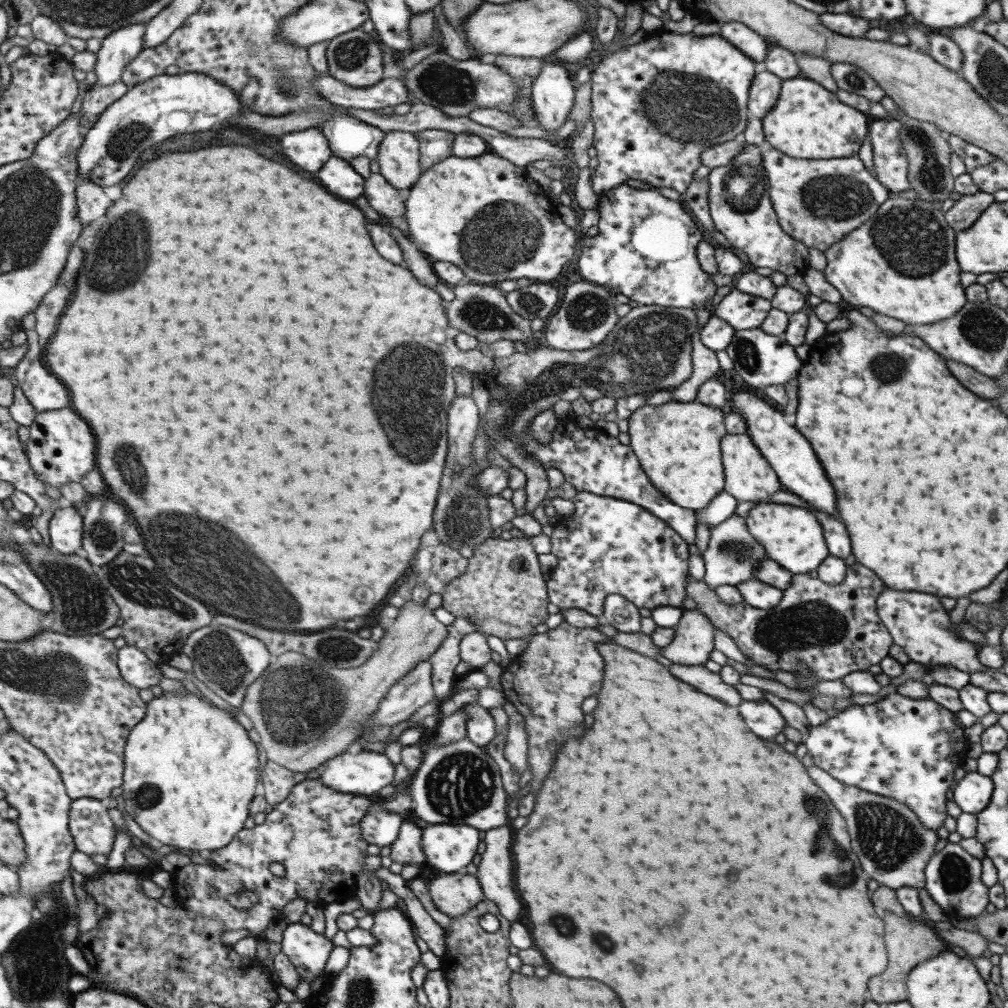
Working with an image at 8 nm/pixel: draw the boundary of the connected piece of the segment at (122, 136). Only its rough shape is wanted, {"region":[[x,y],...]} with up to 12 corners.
{"region":[[209,75],[131,86],[87,129],[79,177],[103,188],[143,150],[249,107]]}

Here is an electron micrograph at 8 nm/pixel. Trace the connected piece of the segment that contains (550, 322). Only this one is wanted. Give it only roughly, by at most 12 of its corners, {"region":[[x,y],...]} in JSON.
{"region":[[571,283],[545,320],[545,344],[586,351],[614,327],[615,292]]}

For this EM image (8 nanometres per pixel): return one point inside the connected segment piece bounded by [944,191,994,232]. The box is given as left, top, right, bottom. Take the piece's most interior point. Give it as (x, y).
(964, 211)

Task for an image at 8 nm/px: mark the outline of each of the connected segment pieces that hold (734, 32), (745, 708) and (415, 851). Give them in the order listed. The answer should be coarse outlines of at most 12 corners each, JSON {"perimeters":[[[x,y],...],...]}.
{"perimeters":[[[737,21],[720,24],[717,35],[755,63],[767,40]],[[741,701],[739,714],[759,738],[783,732],[786,720],[767,701]],[[405,819],[390,846],[391,862],[426,865],[422,828]]]}

